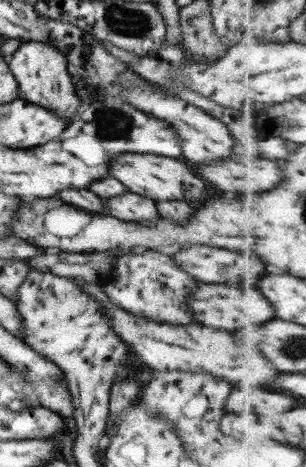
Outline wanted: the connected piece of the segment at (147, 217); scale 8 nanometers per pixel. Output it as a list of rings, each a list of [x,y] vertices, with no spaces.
[[[122,194],[106,202],[108,215],[124,222],[152,223],[162,218],[154,202],[136,194]]]

